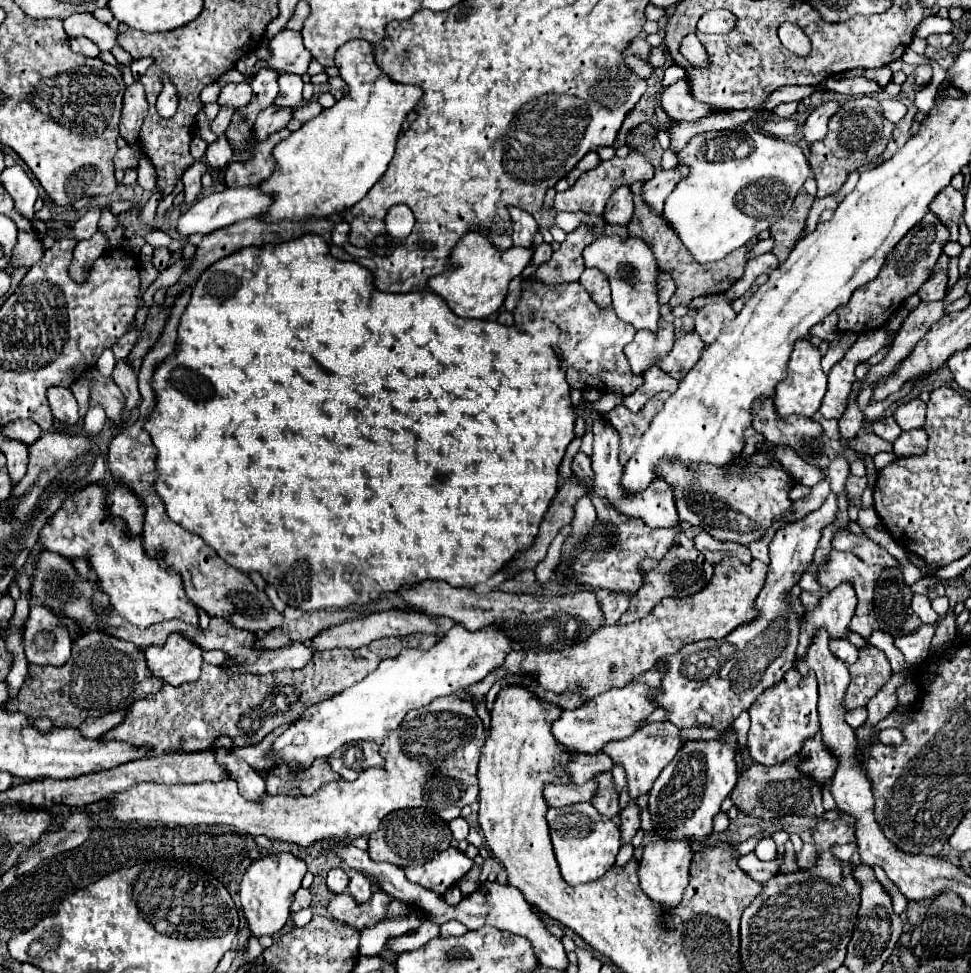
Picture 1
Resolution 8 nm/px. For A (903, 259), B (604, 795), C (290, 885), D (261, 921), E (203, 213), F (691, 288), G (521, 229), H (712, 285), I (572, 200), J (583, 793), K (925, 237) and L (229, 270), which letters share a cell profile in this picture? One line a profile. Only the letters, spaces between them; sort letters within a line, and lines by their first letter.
A K
B
C D
E
F H
G
I
J
L

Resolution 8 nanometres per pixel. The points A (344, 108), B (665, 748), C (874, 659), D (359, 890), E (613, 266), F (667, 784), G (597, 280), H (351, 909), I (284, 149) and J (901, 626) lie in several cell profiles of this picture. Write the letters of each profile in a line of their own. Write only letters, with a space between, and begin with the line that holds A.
A I
B
C
D
E
F
G
H
J

